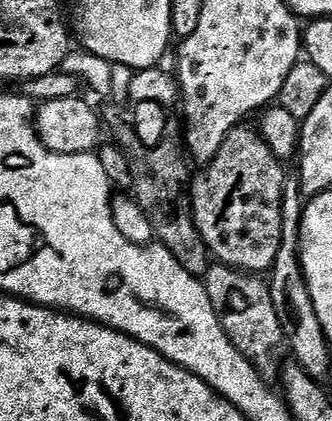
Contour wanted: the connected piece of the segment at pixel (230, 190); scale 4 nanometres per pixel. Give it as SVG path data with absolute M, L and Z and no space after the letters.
M240 124L229 131L213 160L200 170L191 190L189 186L189 213L210 257L256 276L270 271L281 248L284 163L267 147L258 129Z

